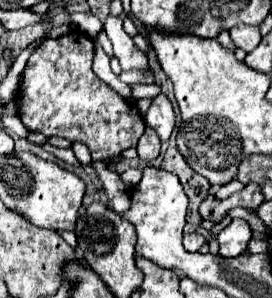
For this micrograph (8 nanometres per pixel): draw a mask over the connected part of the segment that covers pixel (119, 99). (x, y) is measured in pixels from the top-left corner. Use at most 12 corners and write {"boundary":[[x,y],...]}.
{"boundary":[[71,30],[29,56],[27,130],[83,142],[93,160],[137,146],[145,120],[93,72]]}

